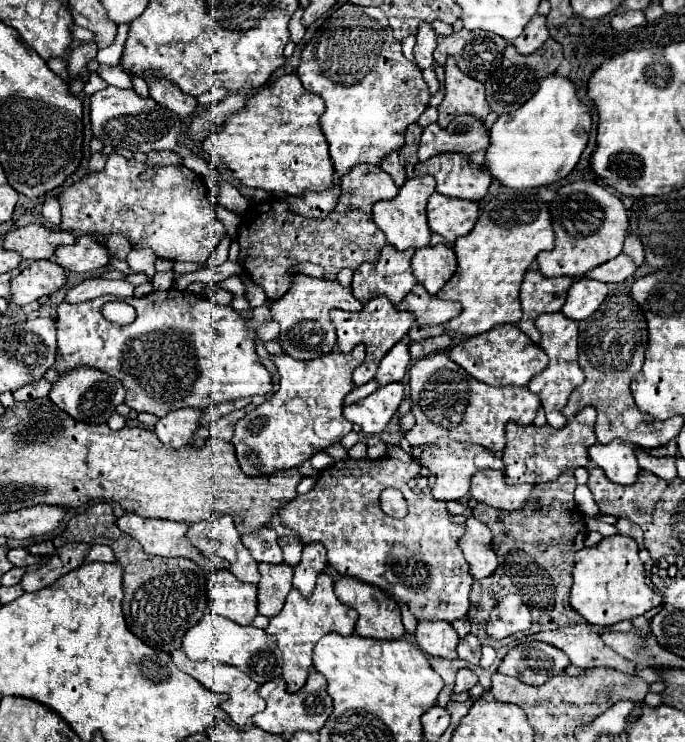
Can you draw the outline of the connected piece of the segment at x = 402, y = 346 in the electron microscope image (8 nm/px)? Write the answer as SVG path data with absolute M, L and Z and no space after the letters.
M403 337L381 359L381 365L379 365L377 375L375 375L375 379L379 381L379 385L387 385L387 383L393 383L393 381L403 381L403 377L407 373L407 367L409 367L409 361L411 361L409 343L411 343L411 339L409 337Z

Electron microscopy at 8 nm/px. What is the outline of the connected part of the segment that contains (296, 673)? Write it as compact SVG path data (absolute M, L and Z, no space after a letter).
M321 573L321 577L317 577L317 587L309 599L303 599L297 589L291 589L281 613L269 619L269 625L265 629L267 635L277 637L277 645L283 653L283 679L287 683L289 693L297 693L305 685L311 669L311 653L315 643L327 633L351 635L355 629L355 621L357 611L337 601L337 595L333 591L333 579L327 573Z

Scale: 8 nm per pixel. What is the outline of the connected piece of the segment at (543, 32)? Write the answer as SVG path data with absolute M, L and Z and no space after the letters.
M535 15L527 27L523 29L523 33L513 41L513 47L517 49L517 53L521 55L531 55L533 51L537 51L545 41L549 39L549 29L547 29L547 19L543 15Z

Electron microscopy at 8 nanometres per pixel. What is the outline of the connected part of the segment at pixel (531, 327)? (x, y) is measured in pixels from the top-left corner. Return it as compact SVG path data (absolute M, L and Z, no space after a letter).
M527 271L521 285L521 307L523 317L519 321L519 329L539 345L539 333L535 329L535 319L543 313L561 311L567 291L573 279L569 277L545 277L539 271Z

